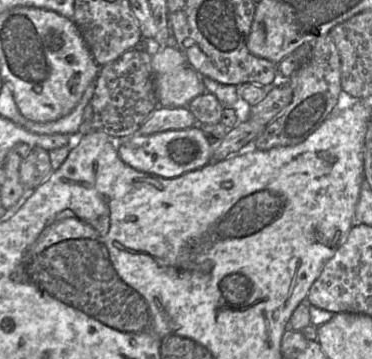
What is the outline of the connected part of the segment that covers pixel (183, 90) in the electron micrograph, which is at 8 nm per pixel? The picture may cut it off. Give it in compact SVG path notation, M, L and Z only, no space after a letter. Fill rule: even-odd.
M162 47L151 57L151 66L154 73L155 92L158 105L162 107L187 107L198 95L206 91L202 76L187 62L178 48Z

